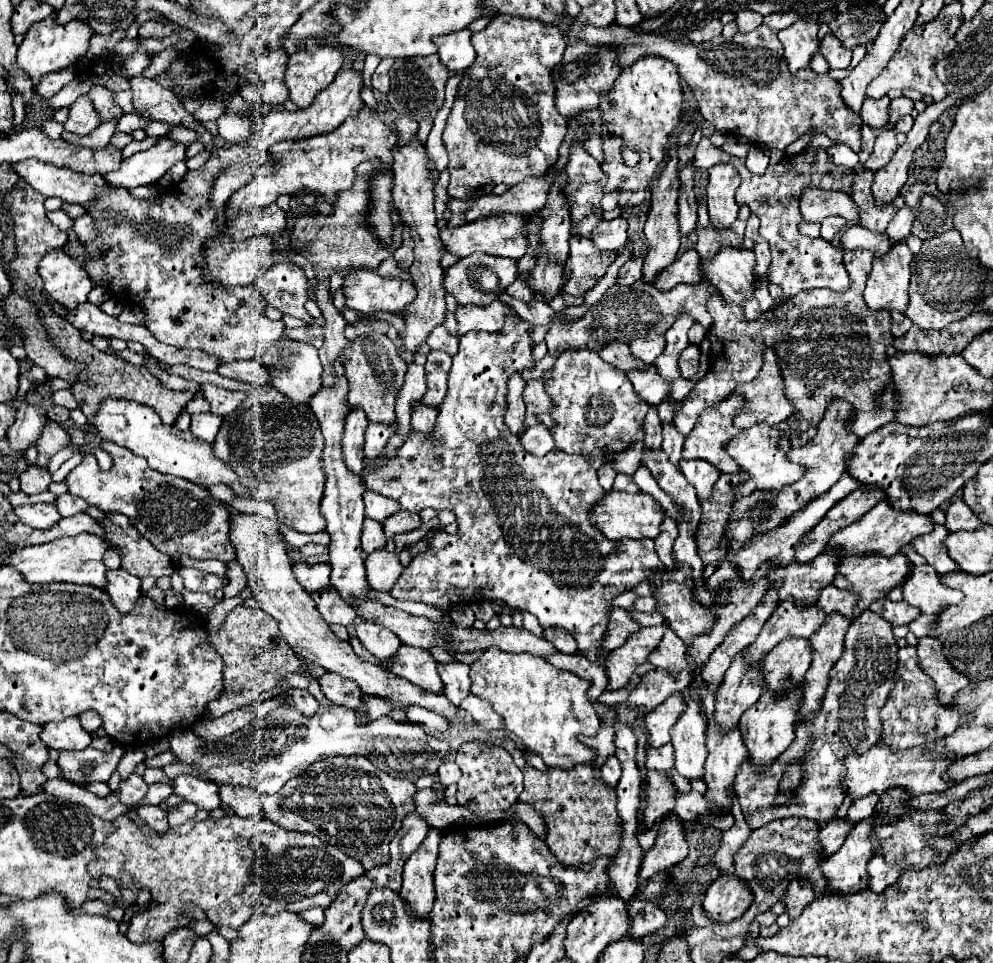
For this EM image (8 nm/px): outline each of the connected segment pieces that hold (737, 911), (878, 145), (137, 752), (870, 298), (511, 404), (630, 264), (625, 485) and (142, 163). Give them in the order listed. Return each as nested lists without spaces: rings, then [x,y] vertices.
[[[721,875],[705,893],[703,911],[713,923],[731,923],[751,905],[751,891],[737,875]]]
[[[883,129],[875,141],[875,147],[873,147],[873,153],[871,153],[871,159],[865,161],[865,169],[869,171],[879,171],[883,169],[891,157],[895,155],[897,151],[897,139],[895,139],[895,131],[893,129]]]
[[[127,749],[125,755],[119,761],[119,775],[121,775],[121,779],[125,779],[129,773],[133,773],[135,767],[139,763],[143,763],[143,761],[145,761],[143,749]]]
[[[905,243],[893,245],[885,255],[873,255],[873,269],[867,277],[867,287],[863,293],[865,303],[871,309],[907,309],[911,257],[913,253]]]
[[[513,373],[507,381],[507,411],[505,411],[505,423],[511,429],[511,433],[519,435],[525,421],[525,403],[523,403],[523,387],[525,379],[521,373]]]
[[[631,257],[631,259],[629,259],[629,261],[619,269],[617,285],[631,287],[633,283],[637,283],[637,281],[643,277],[641,267],[643,267],[643,259],[641,259],[641,257]]]
[[[617,475],[615,477],[615,483],[613,483],[613,489],[619,489],[619,491],[627,491],[627,493],[639,493],[641,489],[633,483],[633,479],[629,475]]]
[[[167,135],[159,137],[153,147],[147,151],[135,153],[121,161],[117,171],[105,175],[105,181],[115,187],[139,187],[157,183],[177,161],[183,161],[187,155],[187,145],[169,139]]]

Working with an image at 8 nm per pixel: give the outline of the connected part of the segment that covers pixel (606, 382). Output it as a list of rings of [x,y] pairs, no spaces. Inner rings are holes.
[[[589,349],[561,353],[555,365],[543,375],[545,391],[553,401],[549,415],[555,425],[549,427],[549,431],[555,439],[555,447],[575,455],[607,457],[625,451],[631,443],[641,443],[643,419],[649,405],[637,397],[633,387],[625,387],[625,383],[625,371],[611,367]]]

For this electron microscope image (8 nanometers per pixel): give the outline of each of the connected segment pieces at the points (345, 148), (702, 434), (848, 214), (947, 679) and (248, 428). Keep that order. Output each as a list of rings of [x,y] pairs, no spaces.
[[[365,107],[359,117],[345,119],[345,123],[341,123],[341,127],[337,127],[331,133],[271,146],[269,152],[273,162],[268,162],[265,167],[257,169],[253,179],[231,195],[229,207],[243,209],[243,207],[271,205],[279,195],[291,195],[299,189],[309,189],[313,193],[319,193],[325,197],[327,203],[333,203],[335,191],[343,191],[351,187],[355,179],[357,163],[383,159],[383,163],[391,165],[393,163],[391,149],[395,147],[395,143],[397,143],[395,133],[379,119],[377,113]]]
[[[731,393],[719,405],[703,409],[693,431],[685,437],[683,459],[705,459],[705,461],[713,463],[721,473],[741,473],[739,465],[727,455],[727,451],[723,451],[723,443],[727,443],[727,439],[733,439],[739,433],[739,429],[733,425],[733,417],[741,409],[741,405],[743,405],[743,399],[739,399],[739,395],[735,395],[735,393]]]
[[[807,189],[801,199],[801,213],[805,221],[821,223],[825,217],[839,215],[847,221],[859,221],[859,209],[851,195],[845,191],[823,191],[823,189]]]
[[[921,637],[917,643],[917,659],[919,659],[919,667],[935,681],[939,703],[949,705],[953,695],[957,695],[957,691],[961,691],[965,685],[969,685],[969,679],[965,675],[957,673],[945,661],[939,639]]]
[[[261,389],[261,393],[251,393],[231,415],[223,419],[223,425],[213,443],[213,455],[239,475],[243,487],[251,483],[251,475],[263,475],[263,501],[273,503],[281,523],[301,533],[319,533],[325,529],[325,519],[319,511],[325,489],[325,473],[321,467],[323,447],[325,443],[321,427],[309,405],[295,403],[281,395],[277,389]]]

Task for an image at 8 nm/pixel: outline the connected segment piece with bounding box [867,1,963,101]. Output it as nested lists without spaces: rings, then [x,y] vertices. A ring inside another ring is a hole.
[[[955,1],[951,5],[945,5],[939,13],[937,19],[923,27],[913,27],[901,41],[899,49],[891,57],[891,63],[883,69],[883,75],[873,79],[867,87],[867,97],[871,99],[881,99],[889,89],[917,89],[927,97],[933,97],[935,101],[941,101],[945,97],[945,87],[939,83],[935,75],[935,65],[945,59],[953,49],[955,49],[955,33],[959,25],[963,23],[963,13],[961,13],[961,3]]]

